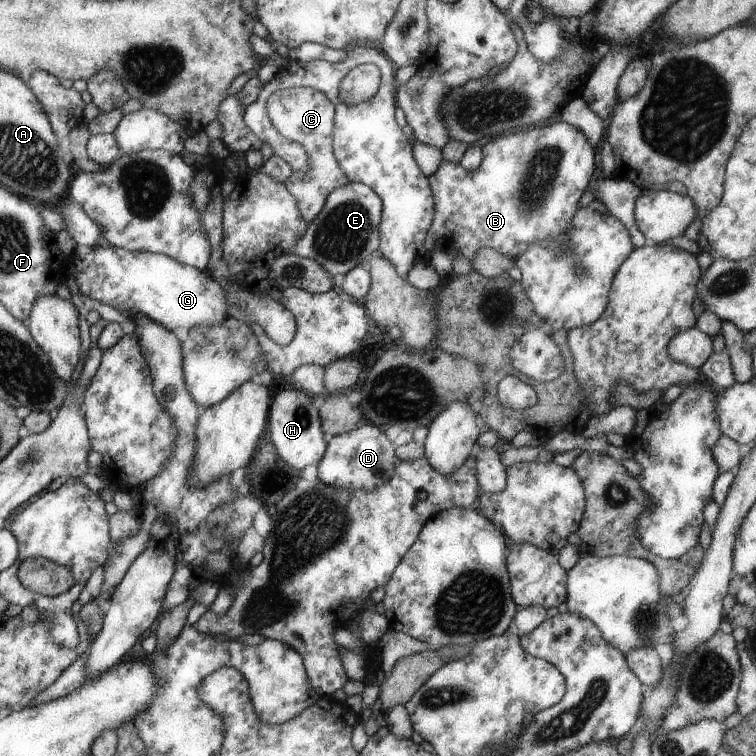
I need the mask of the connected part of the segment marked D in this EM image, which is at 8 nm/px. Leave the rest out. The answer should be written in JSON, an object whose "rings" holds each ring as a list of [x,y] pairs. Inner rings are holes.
{"rings":[[[364,424],[349,433],[331,438],[327,454],[317,464],[317,479],[336,489],[364,489],[372,492],[392,478],[396,462],[398,458],[394,454],[394,443],[376,425]]]}

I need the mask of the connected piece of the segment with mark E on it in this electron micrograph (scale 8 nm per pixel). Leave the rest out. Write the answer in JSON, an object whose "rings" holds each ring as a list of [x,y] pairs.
{"rings":[[[350,181],[327,196],[326,206],[319,212],[318,218],[309,222],[310,226],[307,228],[306,234],[288,253],[315,260],[332,277],[335,274],[347,275],[353,268],[365,265],[379,248],[379,242],[382,239],[379,236],[379,224],[382,222],[383,213],[383,199],[371,185]]]}

